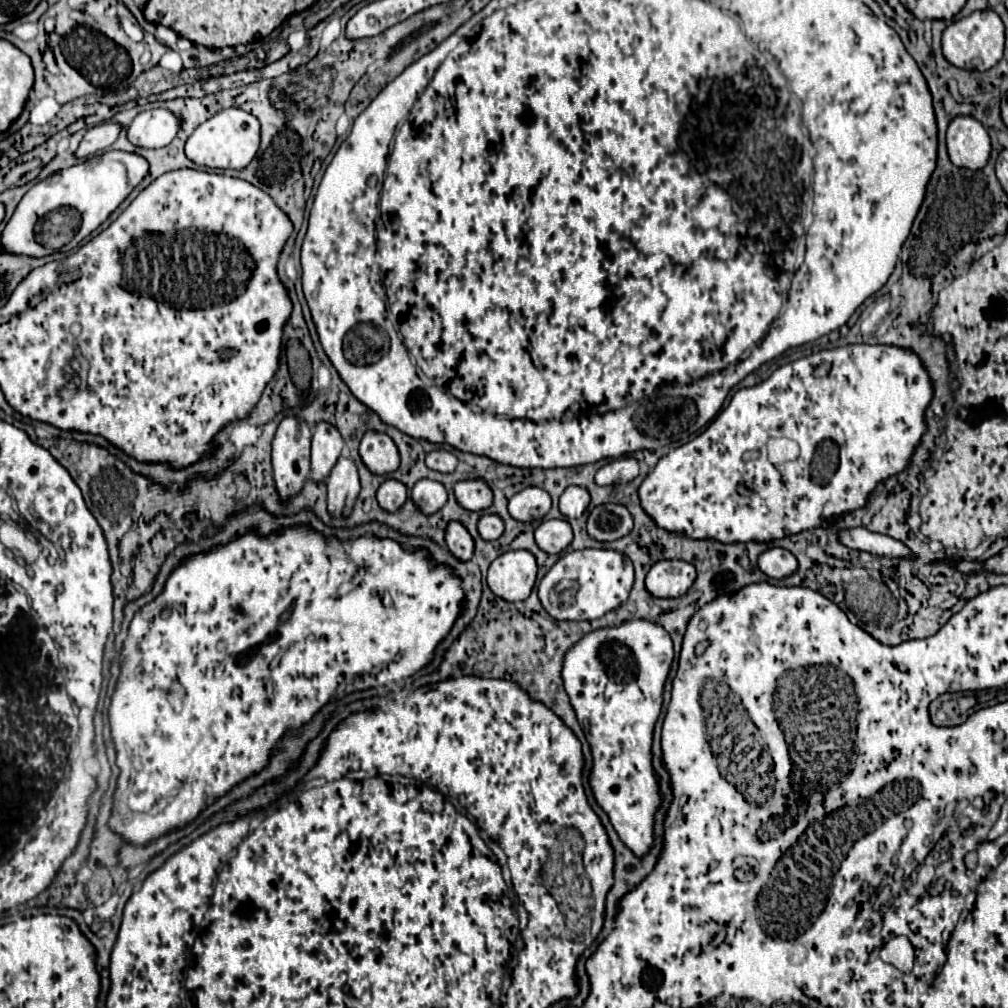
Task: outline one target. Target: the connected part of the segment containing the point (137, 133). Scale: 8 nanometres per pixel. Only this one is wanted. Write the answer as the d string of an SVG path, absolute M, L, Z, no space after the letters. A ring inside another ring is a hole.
M167 108L145 110L135 116L129 124L127 138L135 146L143 148L163 148L171 144L181 128L181 120Z

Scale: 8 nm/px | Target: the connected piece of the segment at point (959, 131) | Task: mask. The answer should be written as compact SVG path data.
M973 116L953 118L947 128L947 152L955 166L969 170L983 168L991 152L987 130Z

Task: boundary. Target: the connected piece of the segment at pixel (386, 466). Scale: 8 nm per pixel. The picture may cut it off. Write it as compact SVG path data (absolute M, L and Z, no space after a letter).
M375 430L365 432L359 454L373 474L387 474L399 466L399 450L395 442L387 434Z

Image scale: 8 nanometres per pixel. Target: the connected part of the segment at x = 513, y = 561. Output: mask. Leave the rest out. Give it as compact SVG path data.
M509 550L509 554L501 554L489 566L487 584L493 590L493 594L497 594L499 598L507 602L521 602L529 598L535 578L537 578L537 560L533 558L533 554L529 554L529 550Z

